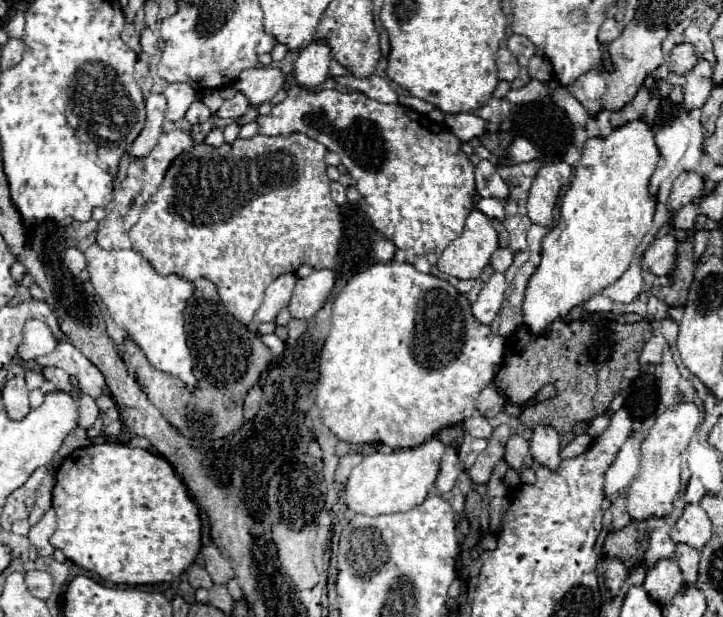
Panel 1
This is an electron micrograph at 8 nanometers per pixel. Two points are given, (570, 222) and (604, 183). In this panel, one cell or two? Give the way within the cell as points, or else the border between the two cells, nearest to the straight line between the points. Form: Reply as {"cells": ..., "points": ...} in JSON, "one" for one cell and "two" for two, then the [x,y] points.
{"cells":"one","points":[[576,223]]}

